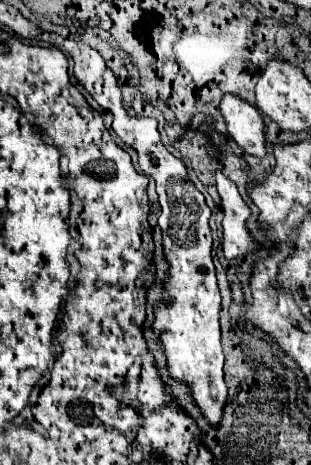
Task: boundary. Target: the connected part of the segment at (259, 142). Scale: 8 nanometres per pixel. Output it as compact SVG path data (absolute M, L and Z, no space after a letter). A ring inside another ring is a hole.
M224 95L220 111L232 139L246 153L266 157L266 123L258 109L236 95Z

